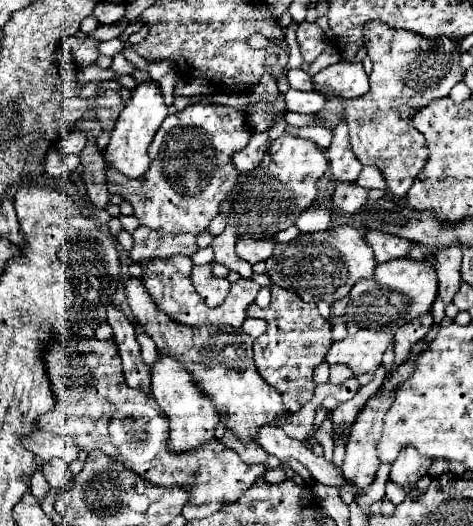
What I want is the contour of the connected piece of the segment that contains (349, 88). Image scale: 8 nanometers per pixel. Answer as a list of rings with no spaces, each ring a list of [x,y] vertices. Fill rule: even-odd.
[[[339,61],[319,71],[313,77],[313,83],[317,85],[313,91],[319,91],[321,95],[327,97],[343,97],[343,99],[361,97],[369,89],[369,81],[363,71],[363,65],[345,63],[345,61]]]

